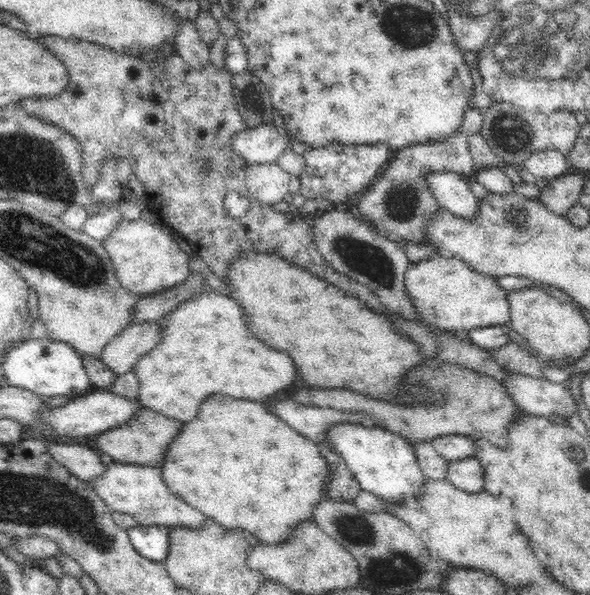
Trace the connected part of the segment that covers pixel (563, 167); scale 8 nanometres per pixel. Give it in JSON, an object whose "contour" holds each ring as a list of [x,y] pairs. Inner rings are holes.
{"contour":[[[544,150],[525,157],[521,167],[530,171],[535,178],[552,179],[571,171],[567,155],[558,150]]]}

